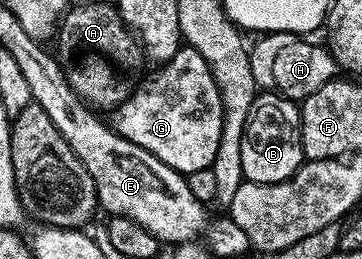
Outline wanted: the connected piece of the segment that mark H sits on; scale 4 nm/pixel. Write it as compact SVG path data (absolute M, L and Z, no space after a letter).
M272 31L260 38L255 44L252 43L249 59L252 75L262 89L274 88L286 98L301 102L318 91L324 83L334 79L337 65L332 53L324 45L313 44L306 37L289 31Z

